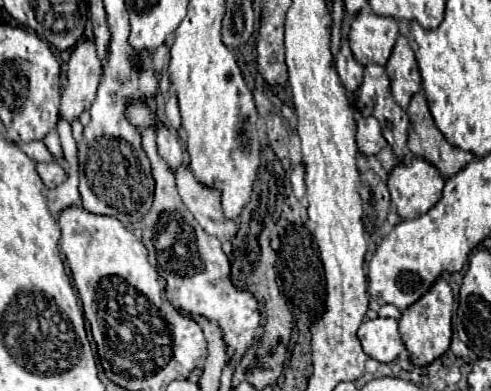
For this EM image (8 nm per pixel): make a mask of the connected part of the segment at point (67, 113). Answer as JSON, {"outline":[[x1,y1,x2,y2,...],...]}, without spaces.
{"outline":[[91,40,79,42,73,48,71,60,67,64,67,84,61,92,59,118,65,122,73,122,87,110,97,94,99,82,103,76,101,60,97,58,95,44]]}

